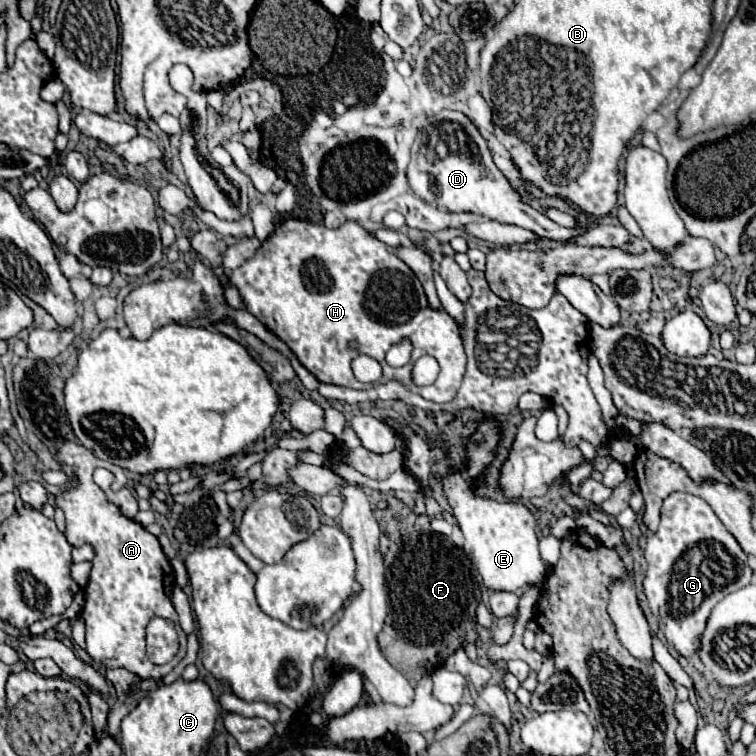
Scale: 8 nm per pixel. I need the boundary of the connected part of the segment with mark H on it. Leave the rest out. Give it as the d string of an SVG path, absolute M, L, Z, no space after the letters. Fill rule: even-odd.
M286 220L274 230L272 236L268 236L268 240L262 242L254 258L246 260L238 270L228 274L228 280L240 292L246 310L254 314L282 342L286 342L288 348L298 354L300 364L310 370L320 382L348 388L370 388L370 384L360 384L350 368L352 358L362 352L380 362L384 370L380 382L398 378L408 384L408 390L414 390L416 394L432 402L450 402L458 392L466 368L466 354L454 318L442 310L430 310L424 290L414 272L396 254L392 254L392 250L384 242L376 240L356 222L346 222L340 228L330 230L326 226L318 226L306 220ZM404 336L408 336L414 344L412 362L416 362L424 354L430 354L438 360L440 376L434 384L426 388L412 388L410 372L414 364L408 364L404 368L392 368L386 364L384 354ZM352 340L358 342L358 348L354 350L350 348Z

